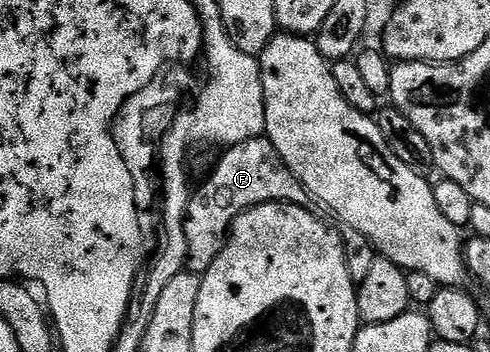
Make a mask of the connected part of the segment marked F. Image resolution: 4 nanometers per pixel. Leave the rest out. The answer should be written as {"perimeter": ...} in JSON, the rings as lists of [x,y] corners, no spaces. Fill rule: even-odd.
{"perimeter":[[[267,136],[255,137],[237,145],[229,145],[223,150],[220,162],[205,179],[204,185],[195,186],[188,198],[188,212],[184,215],[184,234],[188,244],[186,269],[189,273],[203,274],[218,259],[224,249],[222,236],[231,230],[233,221],[241,217],[247,209],[265,205],[271,201],[293,200],[292,193],[300,193],[300,180],[286,167],[282,155],[268,141]]]}

